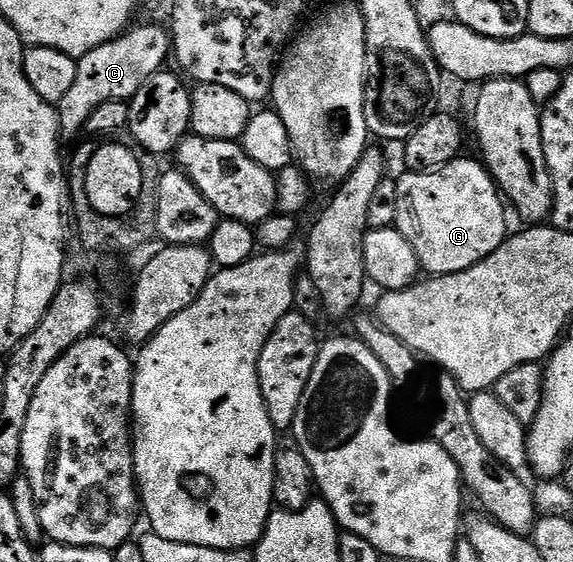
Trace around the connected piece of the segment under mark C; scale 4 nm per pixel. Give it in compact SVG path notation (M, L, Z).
M151 23L148 27L135 27L110 39L105 45L85 53L77 61L77 77L69 93L61 97L57 104L59 113L59 130L64 136L75 135L82 132L87 126L93 109L105 105L105 101L129 101L153 77L153 73L164 70L163 63L173 51L173 44L166 26L158 27Z

